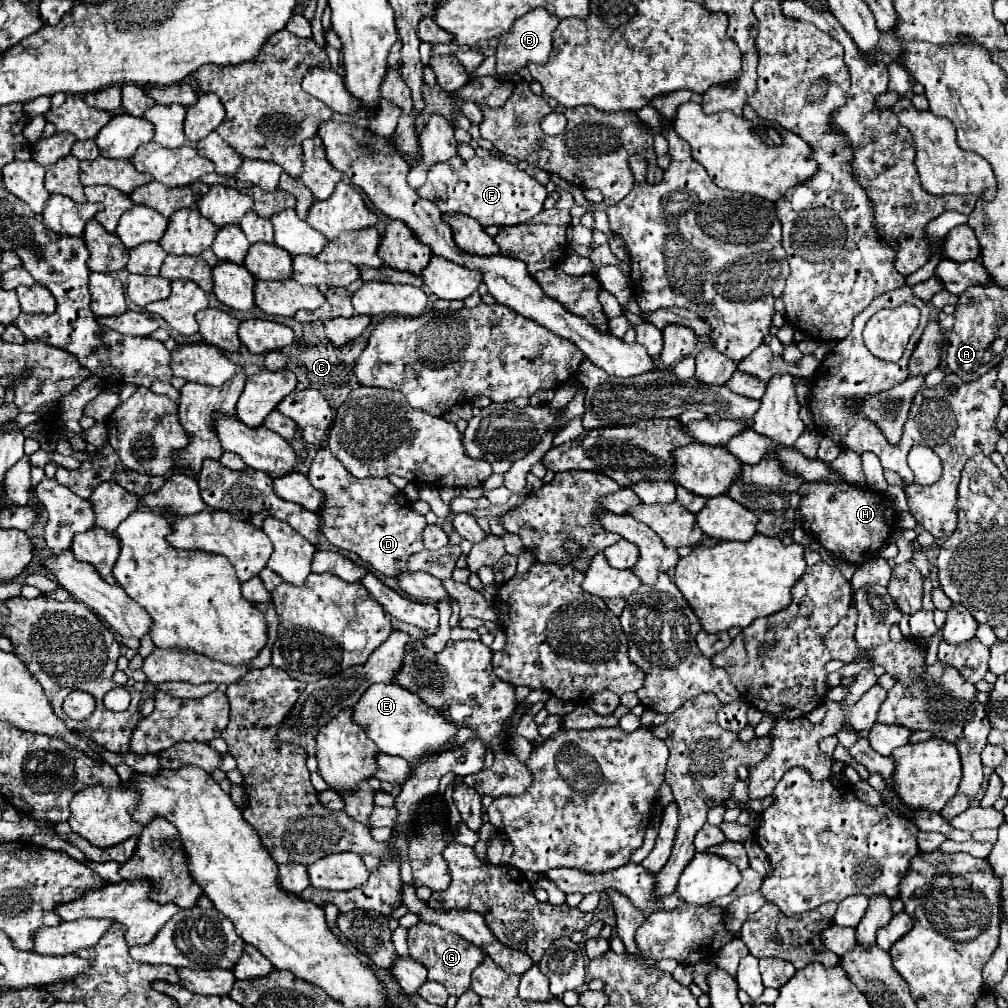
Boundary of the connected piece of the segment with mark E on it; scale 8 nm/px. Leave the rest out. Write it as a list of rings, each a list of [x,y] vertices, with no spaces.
[[[372,684],[356,702],[352,720],[360,724],[376,748],[388,756],[400,756],[408,762],[420,760],[426,750],[442,750],[456,736],[456,726],[446,722],[442,714],[426,706],[416,694],[398,684]]]

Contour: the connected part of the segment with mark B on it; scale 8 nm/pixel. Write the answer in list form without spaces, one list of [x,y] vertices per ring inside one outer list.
[[[536,8],[528,12],[528,16],[522,16],[520,20],[516,20],[512,28],[504,36],[500,36],[500,42],[496,48],[496,72],[508,74],[508,72],[518,72],[528,62],[536,62],[536,64],[548,62],[548,54],[552,50],[552,32],[556,30],[558,24],[560,20],[544,12],[544,8]]]

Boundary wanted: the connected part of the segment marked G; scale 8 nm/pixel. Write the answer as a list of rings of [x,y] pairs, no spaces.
[[[422,920],[408,929],[408,949],[410,958],[427,969],[427,979],[444,984],[452,996],[460,996],[470,988],[470,974],[486,958],[486,952],[480,946],[466,942],[462,936],[448,932],[438,924],[428,924]]]

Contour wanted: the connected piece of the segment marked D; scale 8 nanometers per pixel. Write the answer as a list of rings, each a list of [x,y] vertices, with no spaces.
[[[320,448],[308,472],[308,480],[324,494],[324,504],[318,514],[326,540],[338,550],[358,554],[372,570],[394,578],[406,568],[410,554],[424,548],[424,516],[414,512],[412,502],[408,502],[404,492],[390,484],[388,478],[354,478],[328,448]]]

